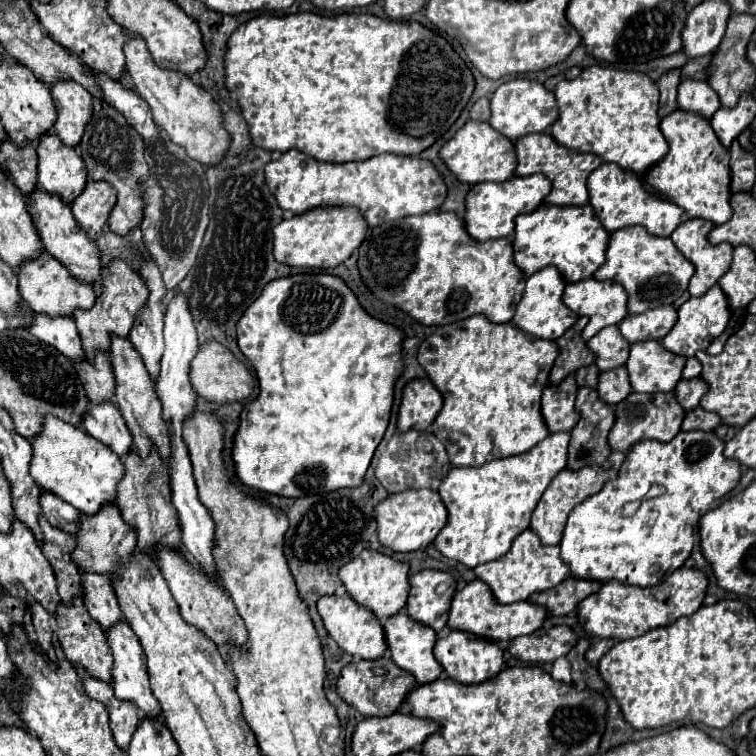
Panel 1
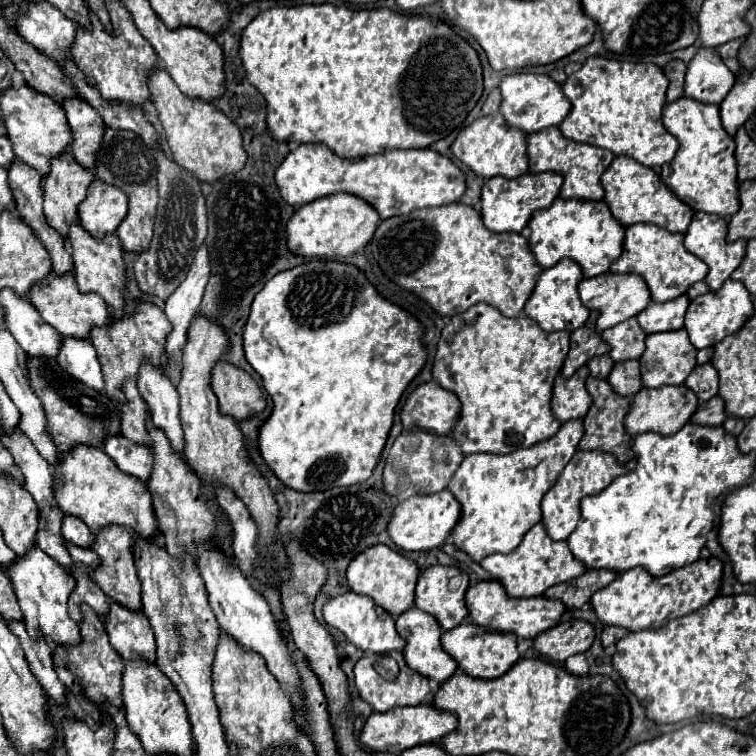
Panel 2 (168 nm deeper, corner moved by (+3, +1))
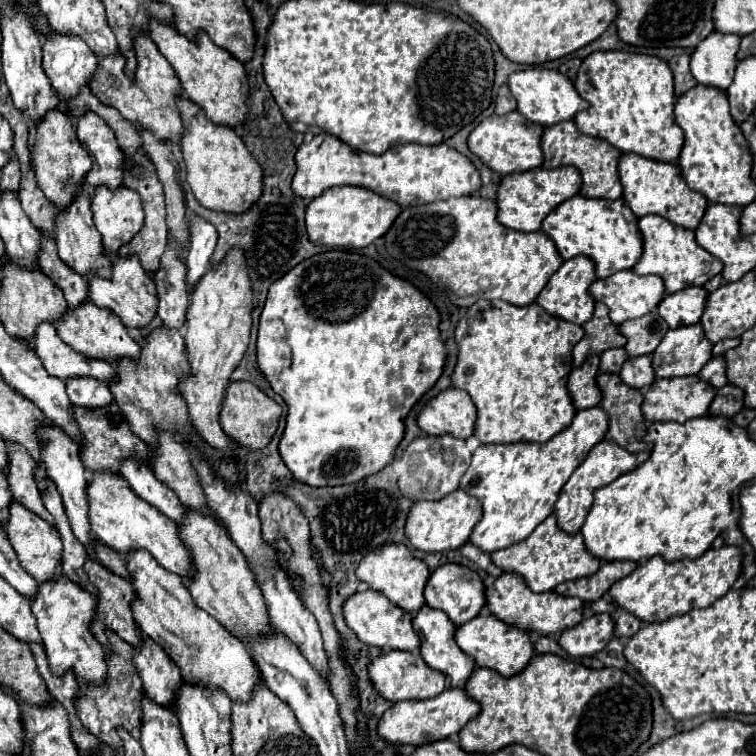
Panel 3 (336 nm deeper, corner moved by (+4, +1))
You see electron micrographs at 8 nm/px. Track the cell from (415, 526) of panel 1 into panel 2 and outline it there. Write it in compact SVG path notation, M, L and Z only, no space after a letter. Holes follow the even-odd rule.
M449 489L435 495L415 495L395 507L393 517L389 521L389 535L395 541L395 545L403 551L437 549L451 535L453 527L459 523L459 517L461 517L461 505Z

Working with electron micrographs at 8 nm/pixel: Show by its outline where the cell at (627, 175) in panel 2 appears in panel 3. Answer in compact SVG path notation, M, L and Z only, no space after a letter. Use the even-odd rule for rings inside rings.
M624 153L618 161L618 175L622 183L622 199L636 217L660 215L678 227L696 229L704 215L704 209L708 207L708 201L700 193L686 189L686 183L682 177L678 177L678 167L674 163L644 159L636 153Z

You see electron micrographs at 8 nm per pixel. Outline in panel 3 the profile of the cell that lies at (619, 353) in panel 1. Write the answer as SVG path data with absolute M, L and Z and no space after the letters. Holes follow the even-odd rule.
M652 311L638 319L624 321L618 331L622 337L626 337L624 349L628 357L640 357L652 353L658 347L658 341L666 335L668 325Z

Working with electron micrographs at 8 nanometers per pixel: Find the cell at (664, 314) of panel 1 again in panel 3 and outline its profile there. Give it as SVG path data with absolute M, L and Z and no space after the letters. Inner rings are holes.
M686 287L678 293L666 295L656 307L656 313L666 321L670 329L698 323L706 295L708 293L704 291L704 287Z

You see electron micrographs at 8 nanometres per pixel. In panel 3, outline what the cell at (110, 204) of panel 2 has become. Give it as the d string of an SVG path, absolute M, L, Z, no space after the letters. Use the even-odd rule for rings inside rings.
M96 187L92 197L92 213L96 229L102 235L102 245L108 253L116 253L118 247L126 243L144 221L140 197L126 187Z

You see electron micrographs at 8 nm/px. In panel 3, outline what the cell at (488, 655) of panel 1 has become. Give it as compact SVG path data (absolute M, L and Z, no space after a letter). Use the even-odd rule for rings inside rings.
M482 613L482 615L474 617L472 621L464 623L462 627L458 627L454 639L456 639L458 647L476 661L478 667L492 669L492 671L500 673L502 677L520 673L534 655L528 633L518 633L518 629L510 629L510 625L502 625L502 621L494 621L494 617L490 617L488 613Z

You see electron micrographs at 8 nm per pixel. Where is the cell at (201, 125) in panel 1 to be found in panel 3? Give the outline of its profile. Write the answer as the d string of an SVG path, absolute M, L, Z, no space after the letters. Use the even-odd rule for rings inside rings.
M178 97L176 105L184 127L180 149L186 165L186 181L194 197L200 201L200 205L214 211L238 213L242 209L250 209L250 205L254 205L262 193L262 169L250 157L250 151L240 135L232 127L208 121L202 109L186 97Z

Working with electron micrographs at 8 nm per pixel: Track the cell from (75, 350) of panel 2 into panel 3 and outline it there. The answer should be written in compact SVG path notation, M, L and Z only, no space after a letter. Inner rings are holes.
M70 377L66 379L66 393L74 405L88 409L112 403L112 393L104 381L94 377Z

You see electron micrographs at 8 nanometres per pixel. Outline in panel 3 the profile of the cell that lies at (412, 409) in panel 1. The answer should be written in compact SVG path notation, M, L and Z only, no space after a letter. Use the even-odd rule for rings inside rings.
M454 387L428 399L416 417L420 431L428 435L452 435L462 439L472 435L474 423L476 409L470 395Z

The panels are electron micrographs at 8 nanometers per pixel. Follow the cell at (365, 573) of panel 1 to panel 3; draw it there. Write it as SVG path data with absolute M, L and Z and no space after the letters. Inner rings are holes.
M386 543L382 547L370 551L366 557L362 557L362 561L356 567L356 577L362 583L366 583L370 589L374 589L376 593L382 593L384 597L388 597L402 611L416 613L424 605L422 591L430 577L430 571L428 571L428 565L424 561L416 559L406 545Z

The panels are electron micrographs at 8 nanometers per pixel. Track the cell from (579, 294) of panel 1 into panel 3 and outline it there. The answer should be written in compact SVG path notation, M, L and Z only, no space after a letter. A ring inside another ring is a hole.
M618 271L606 279L596 279L590 285L590 295L594 301L604 303L610 309L612 323L620 325L622 321L636 319L654 311L664 297L664 285L662 279L658 279L656 275L636 275L632 271Z

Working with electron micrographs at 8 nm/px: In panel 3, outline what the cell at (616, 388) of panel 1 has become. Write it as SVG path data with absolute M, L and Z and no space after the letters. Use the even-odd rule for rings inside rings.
M642 355L642 357L634 357L634 359L628 359L622 369L620 369L620 379L634 387L634 389L644 389L648 387L650 383L654 383L654 371L652 371L652 365L650 365L650 355Z

